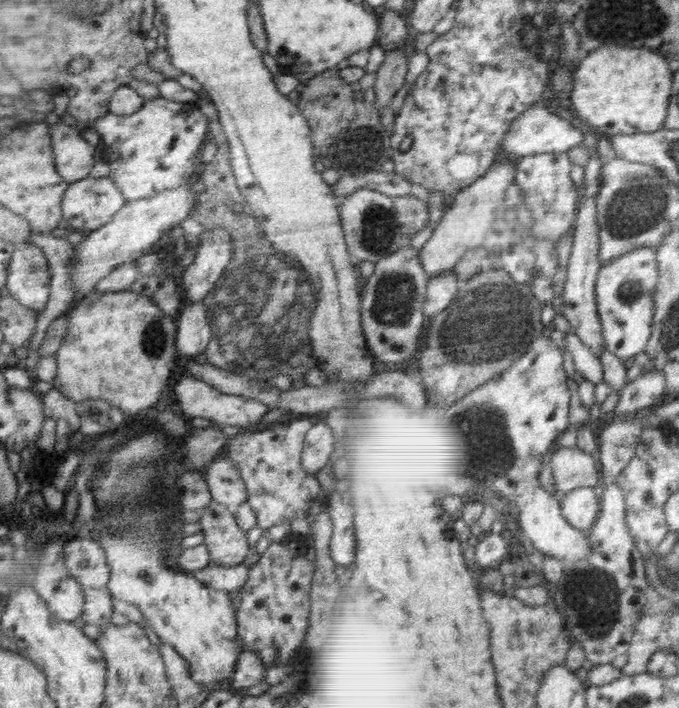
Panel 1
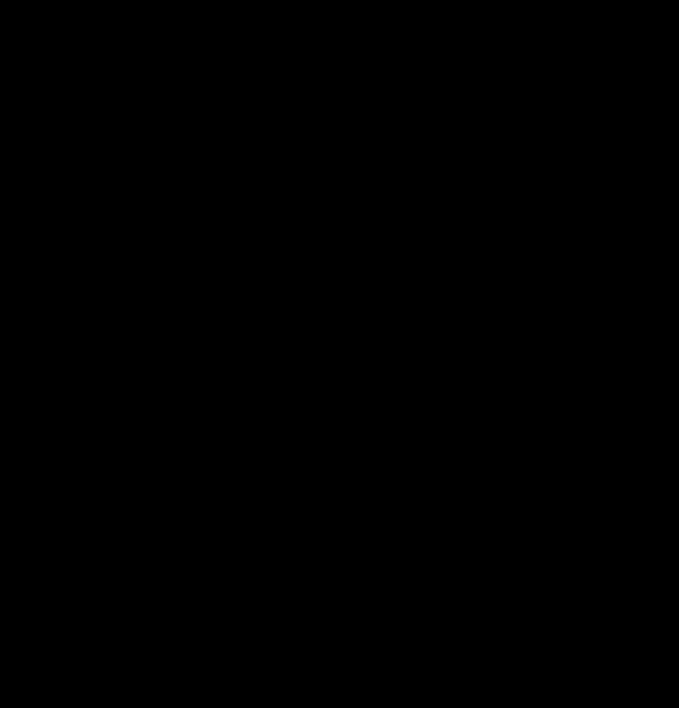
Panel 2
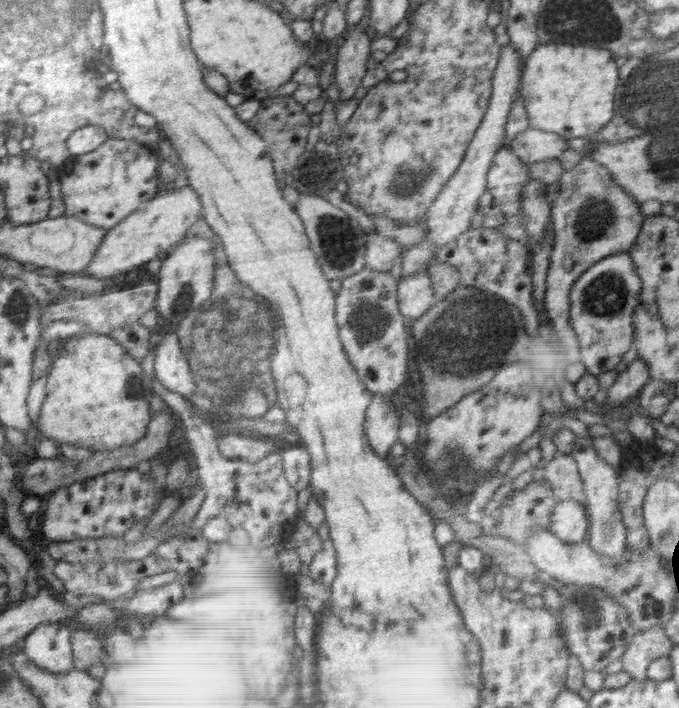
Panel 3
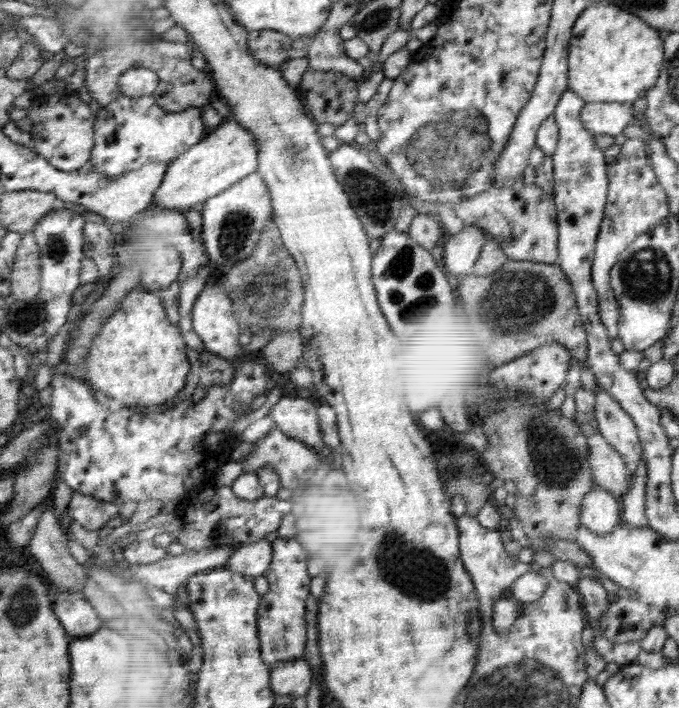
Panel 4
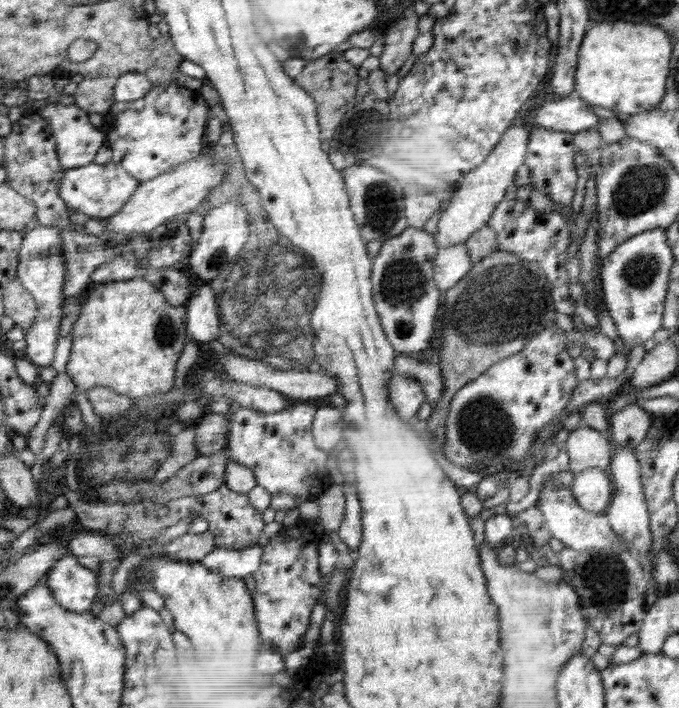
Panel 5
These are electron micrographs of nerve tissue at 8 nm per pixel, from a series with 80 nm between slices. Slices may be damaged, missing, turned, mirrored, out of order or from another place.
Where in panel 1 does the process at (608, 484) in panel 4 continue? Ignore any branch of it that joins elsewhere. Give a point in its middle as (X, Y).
(571, 468)

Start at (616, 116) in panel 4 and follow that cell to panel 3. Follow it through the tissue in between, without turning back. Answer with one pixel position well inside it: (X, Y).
(533, 145)

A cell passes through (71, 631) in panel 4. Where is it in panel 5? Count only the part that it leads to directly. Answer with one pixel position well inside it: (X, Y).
(76, 588)

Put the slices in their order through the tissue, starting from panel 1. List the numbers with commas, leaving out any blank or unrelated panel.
1, 5, 3, 4

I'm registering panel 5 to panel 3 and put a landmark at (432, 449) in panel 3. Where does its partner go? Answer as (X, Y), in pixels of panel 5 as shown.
(462, 415)

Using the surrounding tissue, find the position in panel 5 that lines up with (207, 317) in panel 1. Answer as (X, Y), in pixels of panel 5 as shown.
(215, 302)

